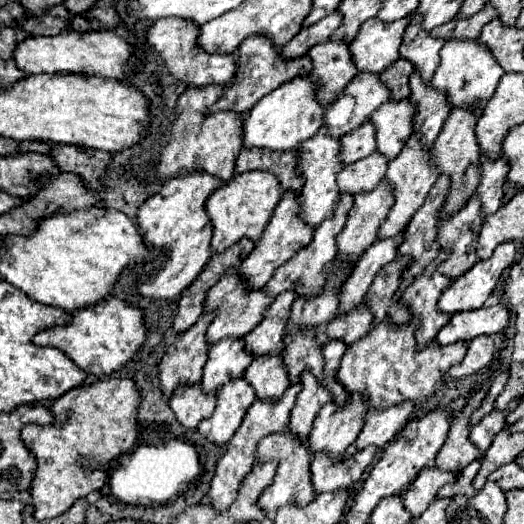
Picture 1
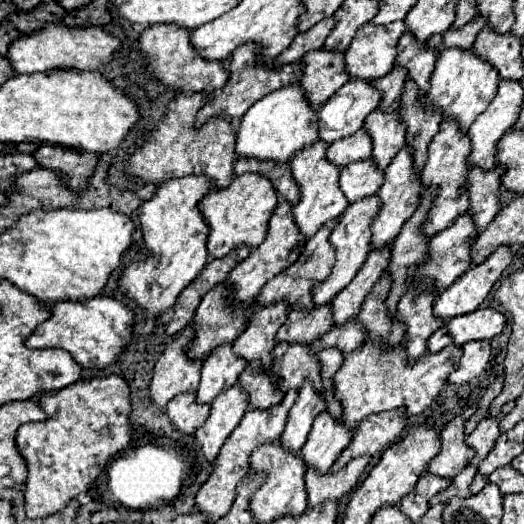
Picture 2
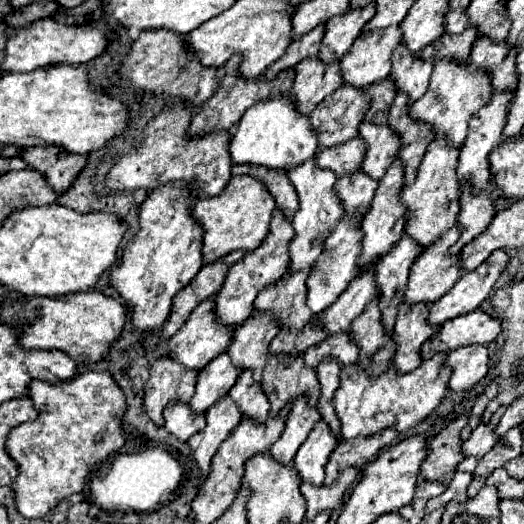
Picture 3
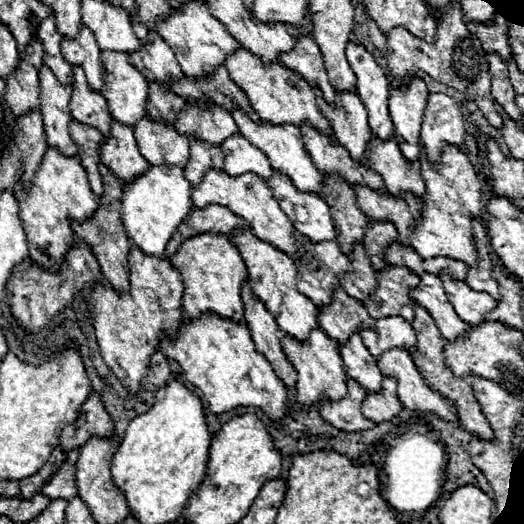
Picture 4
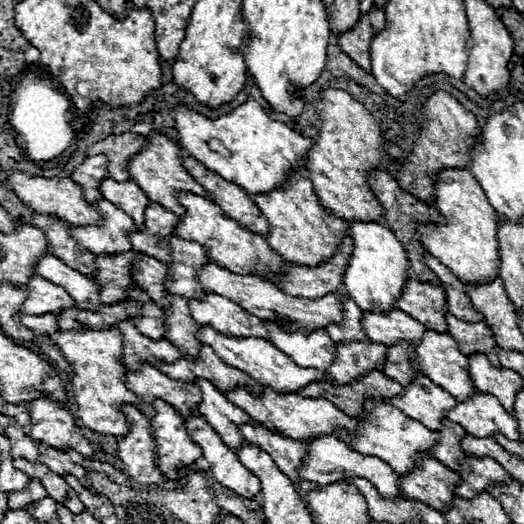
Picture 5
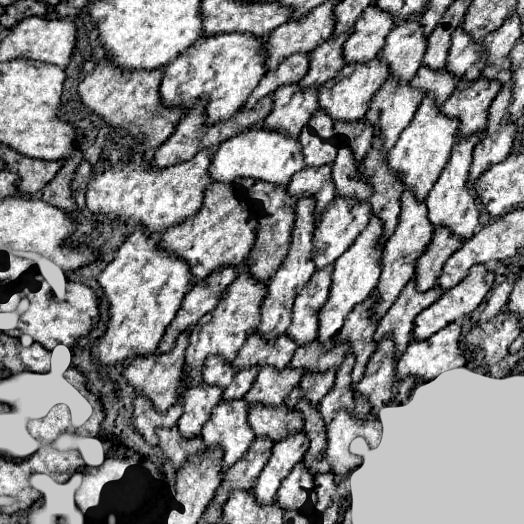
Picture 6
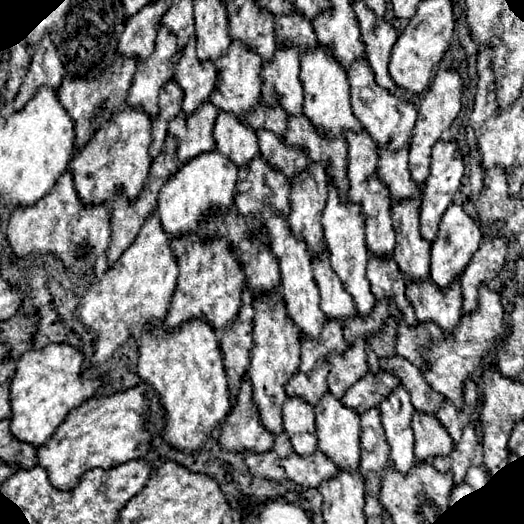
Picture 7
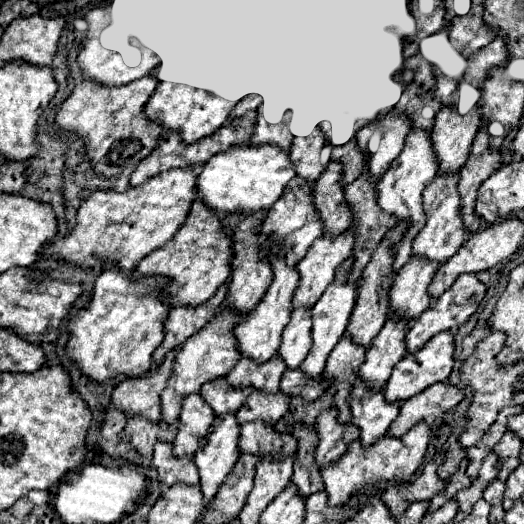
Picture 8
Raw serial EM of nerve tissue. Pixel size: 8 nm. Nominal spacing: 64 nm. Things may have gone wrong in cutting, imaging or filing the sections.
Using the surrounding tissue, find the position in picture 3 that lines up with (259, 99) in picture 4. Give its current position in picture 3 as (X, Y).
(410, 195)

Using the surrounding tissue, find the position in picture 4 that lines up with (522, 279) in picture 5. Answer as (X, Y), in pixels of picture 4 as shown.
(27, 149)

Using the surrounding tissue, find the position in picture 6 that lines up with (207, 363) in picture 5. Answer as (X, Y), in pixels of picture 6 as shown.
(364, 315)

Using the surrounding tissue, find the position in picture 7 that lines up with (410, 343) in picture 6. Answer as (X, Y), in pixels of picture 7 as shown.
(429, 239)

